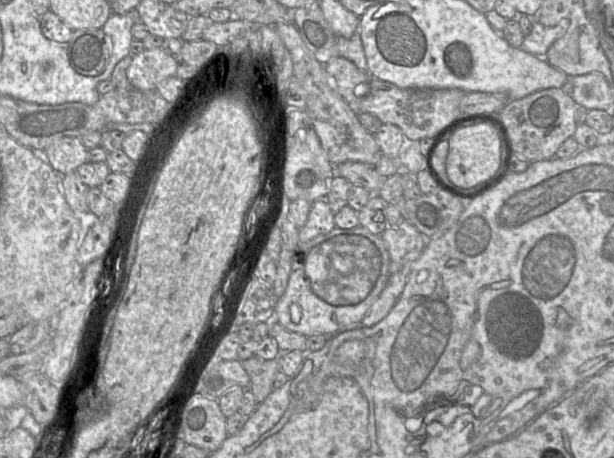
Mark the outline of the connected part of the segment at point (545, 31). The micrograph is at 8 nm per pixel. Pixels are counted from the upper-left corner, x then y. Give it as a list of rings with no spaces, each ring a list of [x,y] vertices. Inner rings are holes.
[[[537,16],[531,18],[533,23],[532,31],[525,36],[521,48],[528,53],[544,58],[551,45],[566,33],[570,21],[569,18],[566,18],[556,26],[547,27],[537,21]]]

